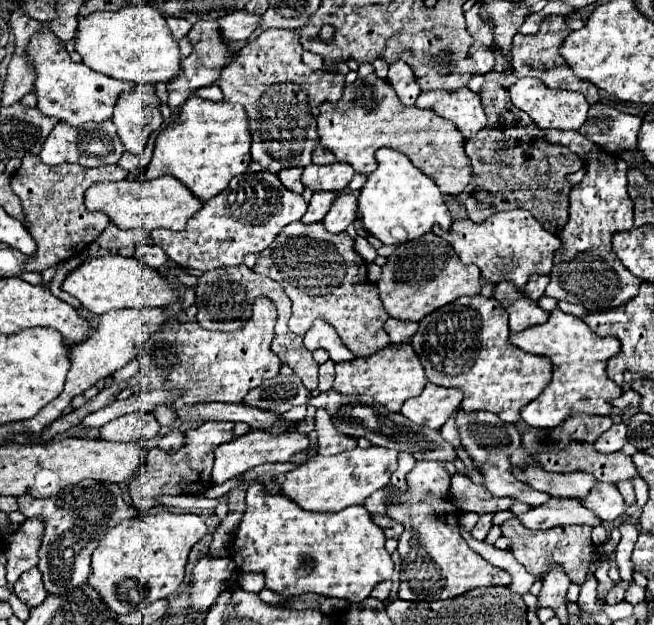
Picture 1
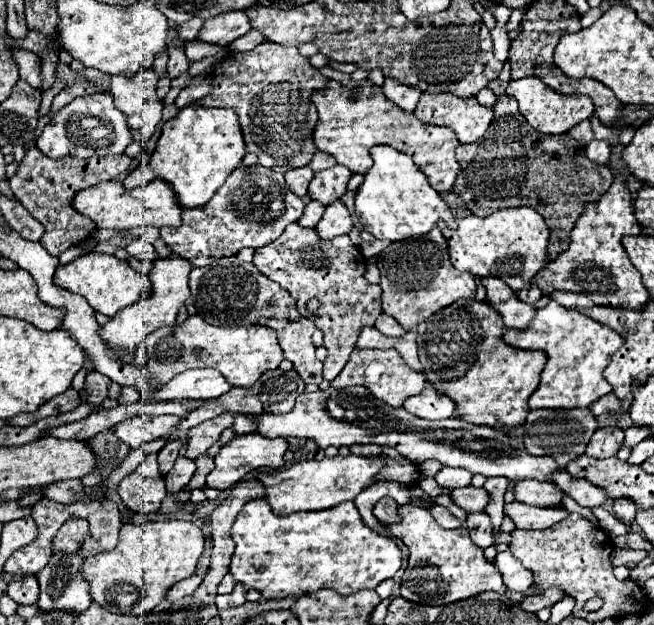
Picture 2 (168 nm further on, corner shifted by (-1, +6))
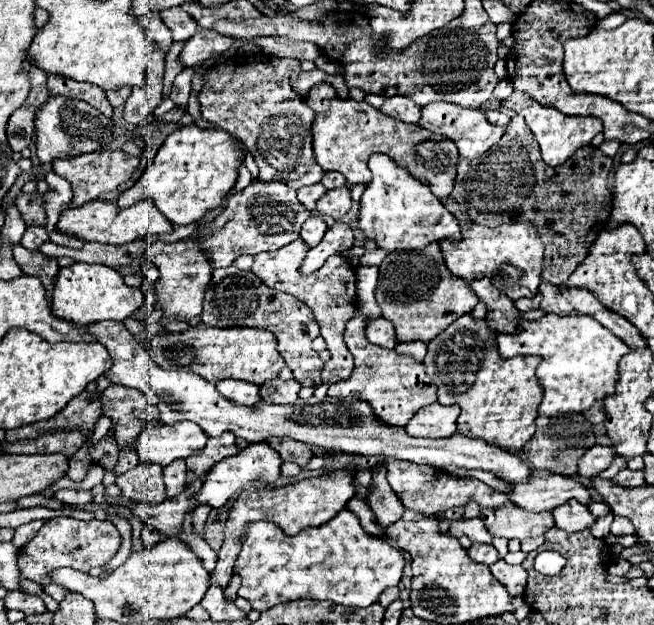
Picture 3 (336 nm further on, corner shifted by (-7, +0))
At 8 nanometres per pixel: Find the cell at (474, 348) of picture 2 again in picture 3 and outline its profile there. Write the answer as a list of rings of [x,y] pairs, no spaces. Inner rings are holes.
[[[469,314],[455,320],[443,334],[439,334],[433,342],[427,344],[427,356],[423,360],[427,374],[431,376],[433,384],[437,386],[439,402],[445,406],[457,404],[461,408],[457,430],[465,436],[481,438],[487,444],[495,444],[505,450],[521,450],[523,444],[535,434],[535,418],[537,408],[543,400],[543,388],[535,376],[535,370],[539,366],[537,356],[523,356],[523,358],[499,358],[495,332],[487,326],[485,320],[475,320]]]

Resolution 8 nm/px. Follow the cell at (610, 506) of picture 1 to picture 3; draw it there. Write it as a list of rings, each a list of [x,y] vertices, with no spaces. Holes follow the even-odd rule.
[[[533,470],[529,482],[509,484],[507,496],[515,506],[531,512],[553,510],[571,498],[581,504],[589,504],[591,500],[591,492],[575,478],[561,474],[545,474],[545,470]]]

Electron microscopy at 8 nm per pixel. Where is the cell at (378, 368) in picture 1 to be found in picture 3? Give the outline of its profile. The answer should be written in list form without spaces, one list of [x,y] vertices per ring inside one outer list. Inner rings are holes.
[[[359,310],[347,322],[343,336],[349,352],[353,354],[355,368],[347,380],[331,384],[327,394],[331,398],[349,396],[349,398],[367,402],[373,408],[373,414],[377,414],[377,418],[387,426],[405,426],[417,414],[419,408],[437,402],[437,394],[435,394],[437,388],[433,386],[431,378],[425,374],[425,366],[421,362],[413,360],[411,356],[397,354],[395,350],[373,346],[365,338],[365,322],[367,322],[367,316]]]

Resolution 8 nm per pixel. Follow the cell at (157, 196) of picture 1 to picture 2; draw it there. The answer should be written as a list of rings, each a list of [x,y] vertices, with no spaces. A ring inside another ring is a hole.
[[[111,180],[103,184],[95,184],[91,188],[85,188],[79,192],[73,200],[75,210],[89,216],[97,228],[139,228],[139,226],[179,226],[181,224],[181,212],[183,206],[179,206],[177,196],[169,184],[163,180],[151,180],[145,186],[139,186],[135,190],[123,188],[123,182]]]

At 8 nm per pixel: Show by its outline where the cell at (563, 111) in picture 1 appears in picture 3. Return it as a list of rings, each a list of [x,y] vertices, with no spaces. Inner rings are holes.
[[[513,92],[507,100],[501,102],[501,106],[507,108],[507,110],[513,110],[513,112],[517,112],[517,114],[521,114],[525,118],[527,126],[531,128],[531,132],[535,134],[535,138],[537,138],[537,142],[541,146],[543,162],[549,164],[549,166],[565,164],[579,148],[589,146],[591,140],[603,130],[599,118],[589,118],[589,116],[583,118],[583,116],[563,116],[563,114],[557,114],[555,108],[545,108],[545,106],[537,104],[535,100],[531,100],[523,92]]]

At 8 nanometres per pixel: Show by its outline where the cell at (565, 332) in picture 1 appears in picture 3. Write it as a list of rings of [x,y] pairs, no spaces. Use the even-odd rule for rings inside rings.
[[[545,314],[539,320],[523,320],[517,334],[497,334],[497,348],[501,358],[517,354],[541,356],[537,378],[543,388],[543,402],[539,414],[581,414],[589,410],[595,400],[615,392],[619,378],[619,360],[629,352],[621,338],[613,336],[591,316],[557,316]]]

